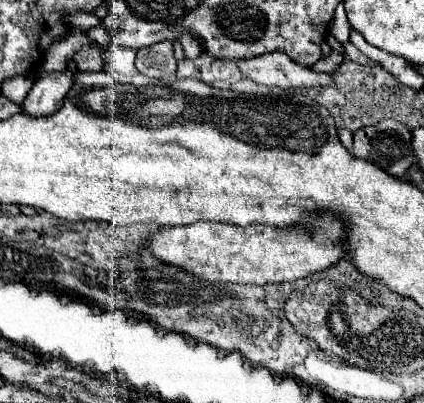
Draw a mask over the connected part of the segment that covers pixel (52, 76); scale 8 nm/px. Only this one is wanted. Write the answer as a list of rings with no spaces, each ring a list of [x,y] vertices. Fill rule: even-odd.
[[[65,69],[61,73],[43,73],[31,87],[23,101],[23,113],[27,115],[51,115],[63,105],[63,97],[71,89],[75,73]]]

